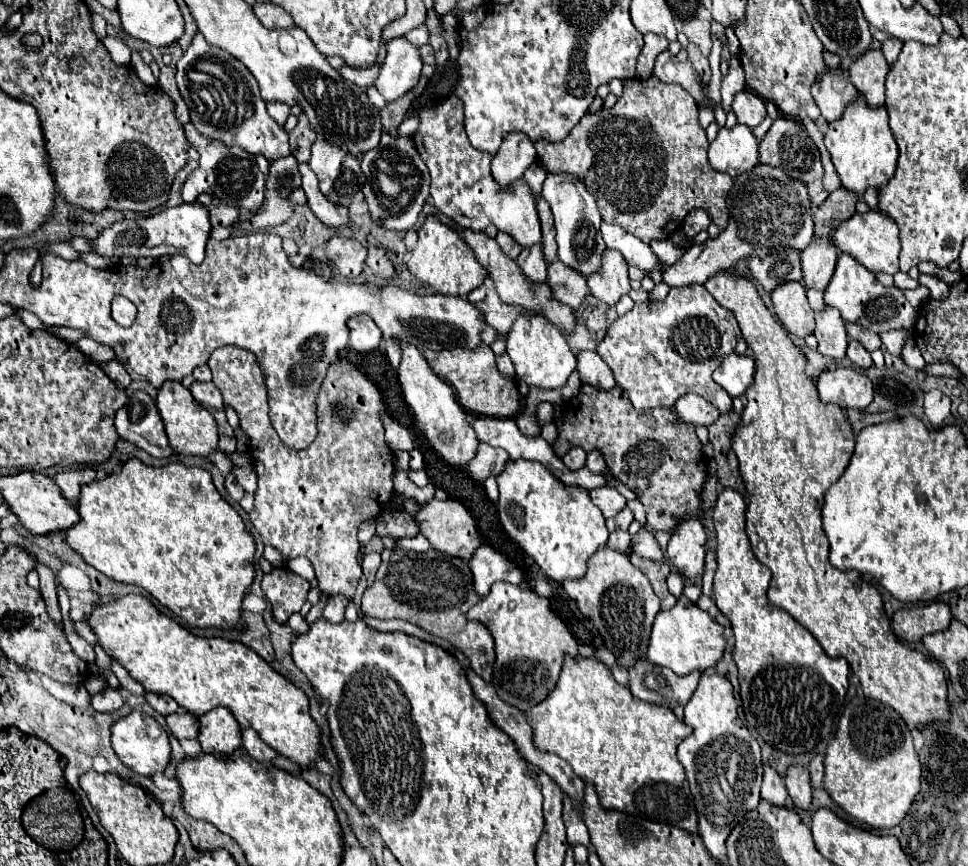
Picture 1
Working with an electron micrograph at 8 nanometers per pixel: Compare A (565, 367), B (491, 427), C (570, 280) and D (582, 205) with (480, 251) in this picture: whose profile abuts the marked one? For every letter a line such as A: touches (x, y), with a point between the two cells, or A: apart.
A: touches (547, 319)
B: apart
C: touches (557, 299)
D: apart

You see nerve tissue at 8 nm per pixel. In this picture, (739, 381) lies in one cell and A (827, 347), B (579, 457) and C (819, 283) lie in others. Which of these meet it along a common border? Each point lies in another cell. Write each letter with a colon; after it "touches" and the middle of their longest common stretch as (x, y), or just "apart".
A: apart
B: apart
C: apart

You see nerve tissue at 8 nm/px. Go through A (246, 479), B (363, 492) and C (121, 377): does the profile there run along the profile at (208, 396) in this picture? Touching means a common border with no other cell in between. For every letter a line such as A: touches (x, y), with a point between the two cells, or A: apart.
A: apart
B: touches (220, 392)
C: apart

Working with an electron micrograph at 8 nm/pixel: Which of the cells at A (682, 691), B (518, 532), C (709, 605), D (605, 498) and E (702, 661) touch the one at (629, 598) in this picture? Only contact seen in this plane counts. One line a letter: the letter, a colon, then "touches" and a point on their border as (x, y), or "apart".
A: touches (637, 662)
B: touches (586, 566)
C: apart
D: apart
E: touches (650, 633)

